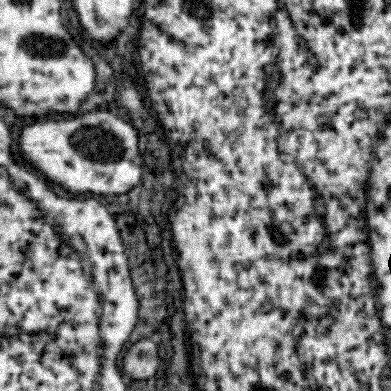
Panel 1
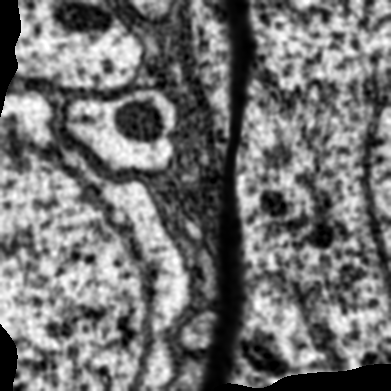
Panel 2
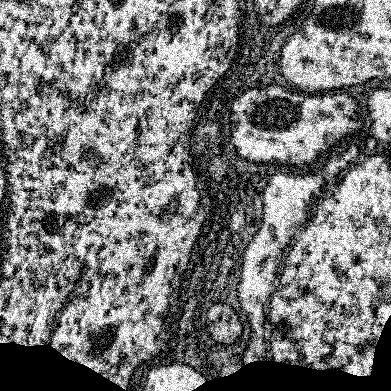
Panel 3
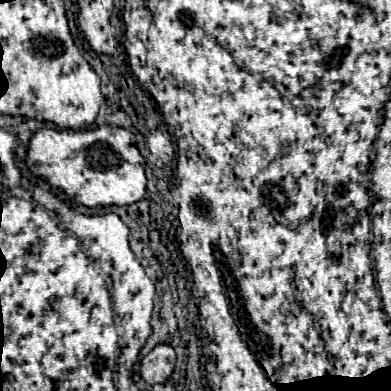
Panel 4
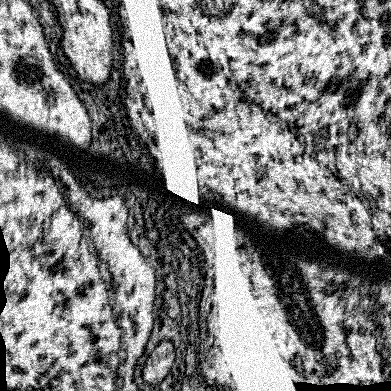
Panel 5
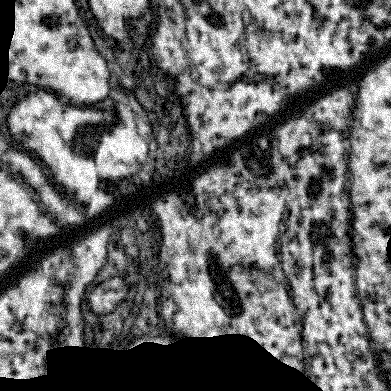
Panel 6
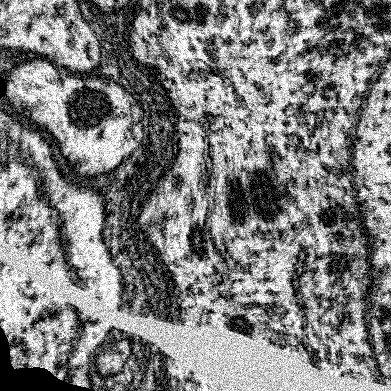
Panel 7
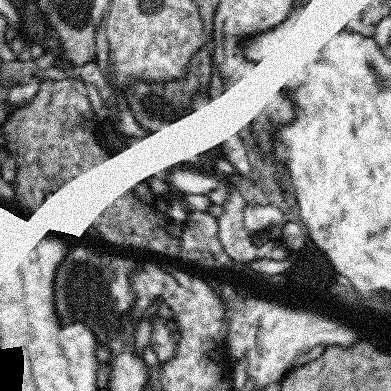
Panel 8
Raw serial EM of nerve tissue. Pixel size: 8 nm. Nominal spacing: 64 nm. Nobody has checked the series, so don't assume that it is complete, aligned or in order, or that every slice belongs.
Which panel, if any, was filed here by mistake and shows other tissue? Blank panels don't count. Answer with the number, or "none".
8

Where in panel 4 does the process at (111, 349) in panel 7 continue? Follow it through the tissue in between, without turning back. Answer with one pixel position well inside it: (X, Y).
(157, 368)

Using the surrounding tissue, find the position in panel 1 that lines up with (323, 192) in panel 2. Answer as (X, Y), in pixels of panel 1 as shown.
(320, 226)

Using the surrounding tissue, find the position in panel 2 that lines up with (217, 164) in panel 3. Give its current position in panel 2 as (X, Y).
(188, 174)

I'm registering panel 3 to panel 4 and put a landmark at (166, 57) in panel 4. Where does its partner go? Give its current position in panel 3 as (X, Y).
(199, 55)

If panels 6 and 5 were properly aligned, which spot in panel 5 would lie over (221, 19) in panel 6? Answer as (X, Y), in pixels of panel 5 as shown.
(206, 64)

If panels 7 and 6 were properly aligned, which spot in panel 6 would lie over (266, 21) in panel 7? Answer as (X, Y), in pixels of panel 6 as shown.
(291, 12)

